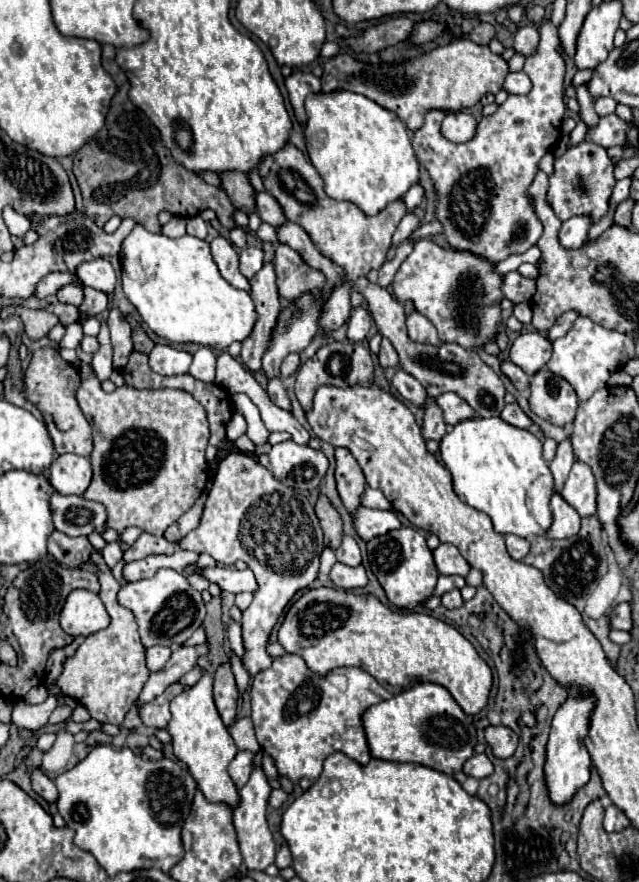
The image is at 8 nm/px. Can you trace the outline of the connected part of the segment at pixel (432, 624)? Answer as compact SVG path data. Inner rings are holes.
M320 587L306 591L296 603L290 605L278 629L278 643L286 649L286 653L300 655L306 661L308 669L318 675L326 675L336 667L362 667L380 685L392 691L406 689L414 683L438 683L446 687L450 695L456 699L456 703L464 709L464 713L470 715L486 707L488 693L492 687L490 667L484 663L484 659L480 659L472 643L454 627L424 613L390 609L384 603L380 603L374 595L356 595L346 589Z

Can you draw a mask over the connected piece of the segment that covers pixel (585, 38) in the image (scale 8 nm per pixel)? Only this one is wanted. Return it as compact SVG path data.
M602 1L598 7L590 9L578 33L576 53L572 57L578 69L594 69L608 57L608 53L614 49L614 33L618 31L620 19L620 1Z

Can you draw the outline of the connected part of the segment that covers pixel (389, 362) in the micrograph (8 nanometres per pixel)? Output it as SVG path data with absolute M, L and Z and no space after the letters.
M382 339L380 353L378 353L378 363L380 363L382 369L398 365L398 353L394 351L394 347L392 347L392 343L388 339Z

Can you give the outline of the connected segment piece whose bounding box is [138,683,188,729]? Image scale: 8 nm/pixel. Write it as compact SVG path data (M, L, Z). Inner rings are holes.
M174 683L158 699L152 699L150 703L142 703L142 707L138 707L138 711L142 715L142 723L146 727L152 727L152 729L166 729L170 719L172 719L170 701L186 689L188 687L182 683Z

